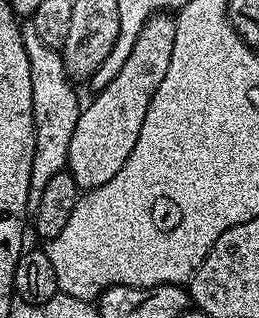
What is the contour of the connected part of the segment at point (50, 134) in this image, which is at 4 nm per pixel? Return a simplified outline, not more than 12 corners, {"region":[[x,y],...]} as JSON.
{"region":[[21,29],[36,153],[28,201],[67,170],[80,102],[62,52]]}

